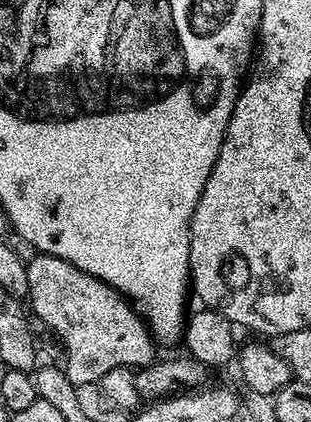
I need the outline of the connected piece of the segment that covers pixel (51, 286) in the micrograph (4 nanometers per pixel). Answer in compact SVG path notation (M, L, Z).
M41 253L33 257L26 264L30 286L28 304L34 310L33 318L62 338L66 346L64 370L76 388L84 388L85 383L97 384L109 370L117 367L141 369L155 361L156 343L150 328L126 296L60 257Z

